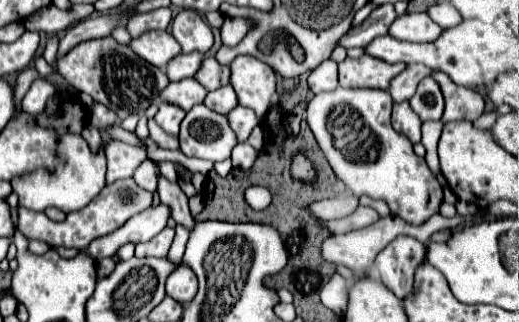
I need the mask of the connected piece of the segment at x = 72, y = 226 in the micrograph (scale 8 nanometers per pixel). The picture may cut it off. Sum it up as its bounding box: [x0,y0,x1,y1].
[17,179,153,249]

